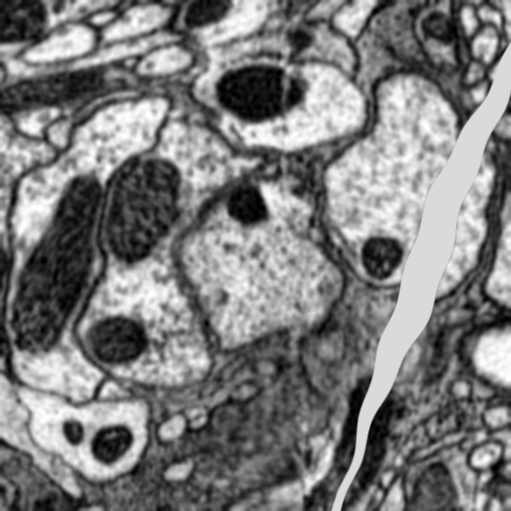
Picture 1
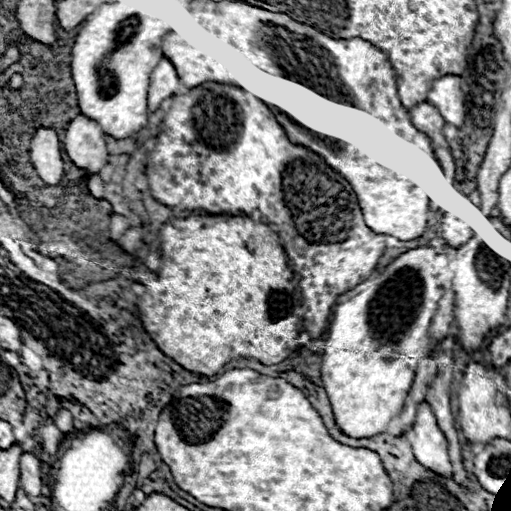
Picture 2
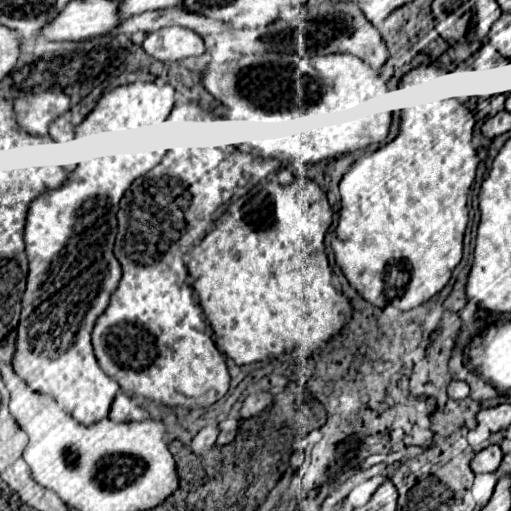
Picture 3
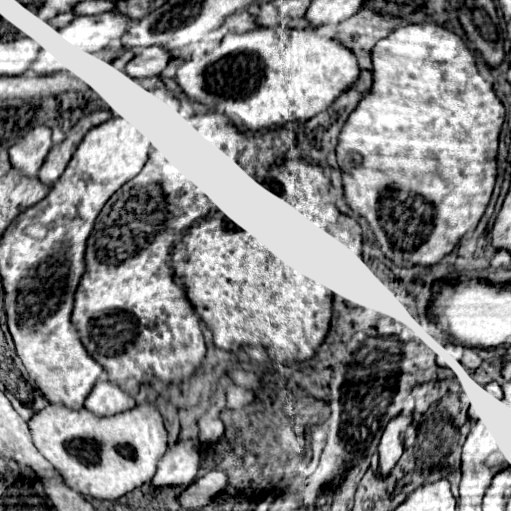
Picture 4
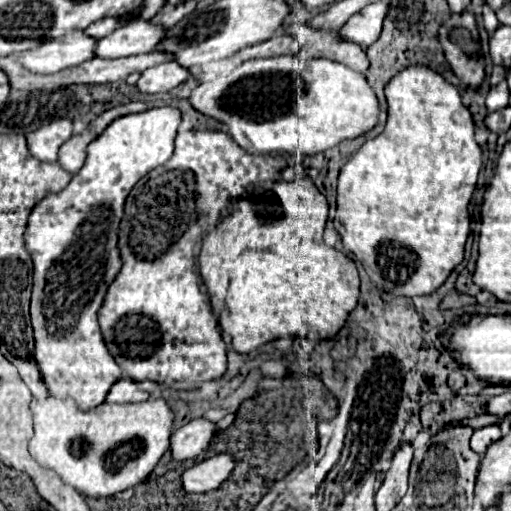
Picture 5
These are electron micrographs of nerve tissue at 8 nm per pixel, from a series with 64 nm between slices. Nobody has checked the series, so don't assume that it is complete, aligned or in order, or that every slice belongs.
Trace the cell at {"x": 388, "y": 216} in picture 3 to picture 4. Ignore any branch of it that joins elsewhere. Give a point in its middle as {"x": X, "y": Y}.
{"x": 433, "y": 137}

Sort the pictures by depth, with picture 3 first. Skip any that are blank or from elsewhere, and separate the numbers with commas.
3, 1, 5, 2, 4

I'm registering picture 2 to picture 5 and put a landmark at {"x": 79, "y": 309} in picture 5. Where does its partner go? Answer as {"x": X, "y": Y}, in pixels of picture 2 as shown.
{"x": 274, "y": 56}

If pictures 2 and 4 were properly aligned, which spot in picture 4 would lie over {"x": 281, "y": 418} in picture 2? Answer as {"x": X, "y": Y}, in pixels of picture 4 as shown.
{"x": 377, "y": 145}

